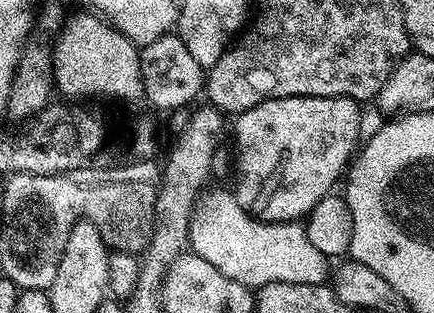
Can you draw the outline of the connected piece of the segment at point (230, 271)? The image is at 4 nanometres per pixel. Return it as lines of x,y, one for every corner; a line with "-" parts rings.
232,191
208,192
203,196
205,209
194,207
193,220
189,223
189,248
207,258
219,274
235,278
235,282
250,290
271,282
323,284
330,279
330,261
315,250
304,223
296,220
259,220
239,206

